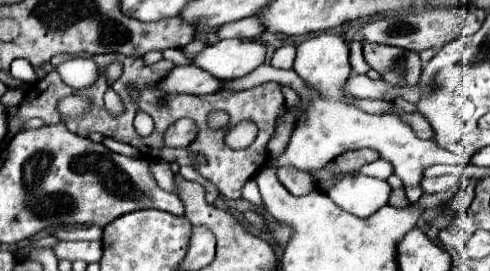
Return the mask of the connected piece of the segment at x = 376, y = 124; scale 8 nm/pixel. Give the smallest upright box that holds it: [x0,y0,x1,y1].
[275,34,455,186]

